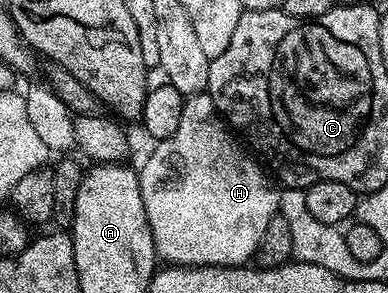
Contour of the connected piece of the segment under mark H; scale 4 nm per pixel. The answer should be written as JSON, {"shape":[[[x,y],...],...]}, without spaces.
{"shape":[[[202,92],[186,99],[178,130],[172,137],[159,140],[146,164],[140,167],[138,180],[144,213],[152,229],[157,258],[163,264],[176,267],[241,267],[253,260],[260,245],[260,233],[264,233],[268,221],[278,214],[280,191],[271,176],[244,149],[242,152],[237,142],[239,140],[218,114],[210,95]]]}

